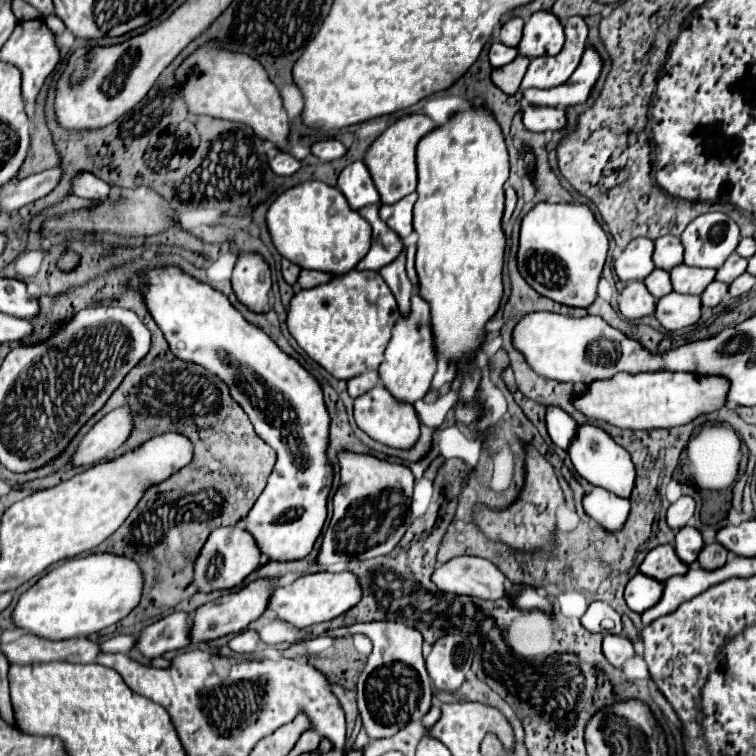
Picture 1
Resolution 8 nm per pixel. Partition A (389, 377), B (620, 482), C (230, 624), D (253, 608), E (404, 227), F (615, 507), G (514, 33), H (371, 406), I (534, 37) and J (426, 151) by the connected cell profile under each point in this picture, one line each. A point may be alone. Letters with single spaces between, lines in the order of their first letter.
A
B
C D
E
F
G
H
I
J

